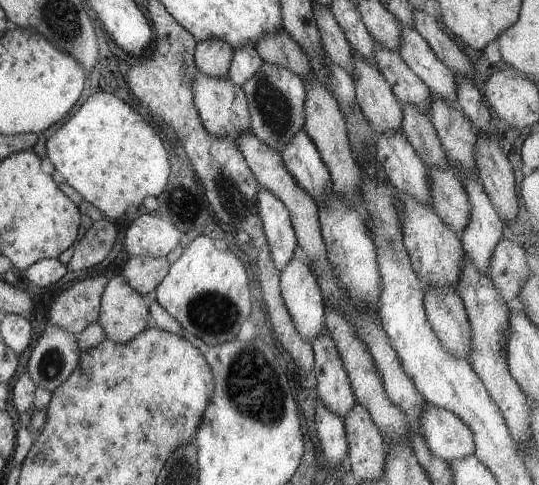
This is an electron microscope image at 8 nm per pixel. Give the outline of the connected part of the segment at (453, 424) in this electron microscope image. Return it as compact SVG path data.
M425 403L428 407L421 415L419 433L423 435L429 451L448 462L474 455L473 433L467 424L450 410Z

